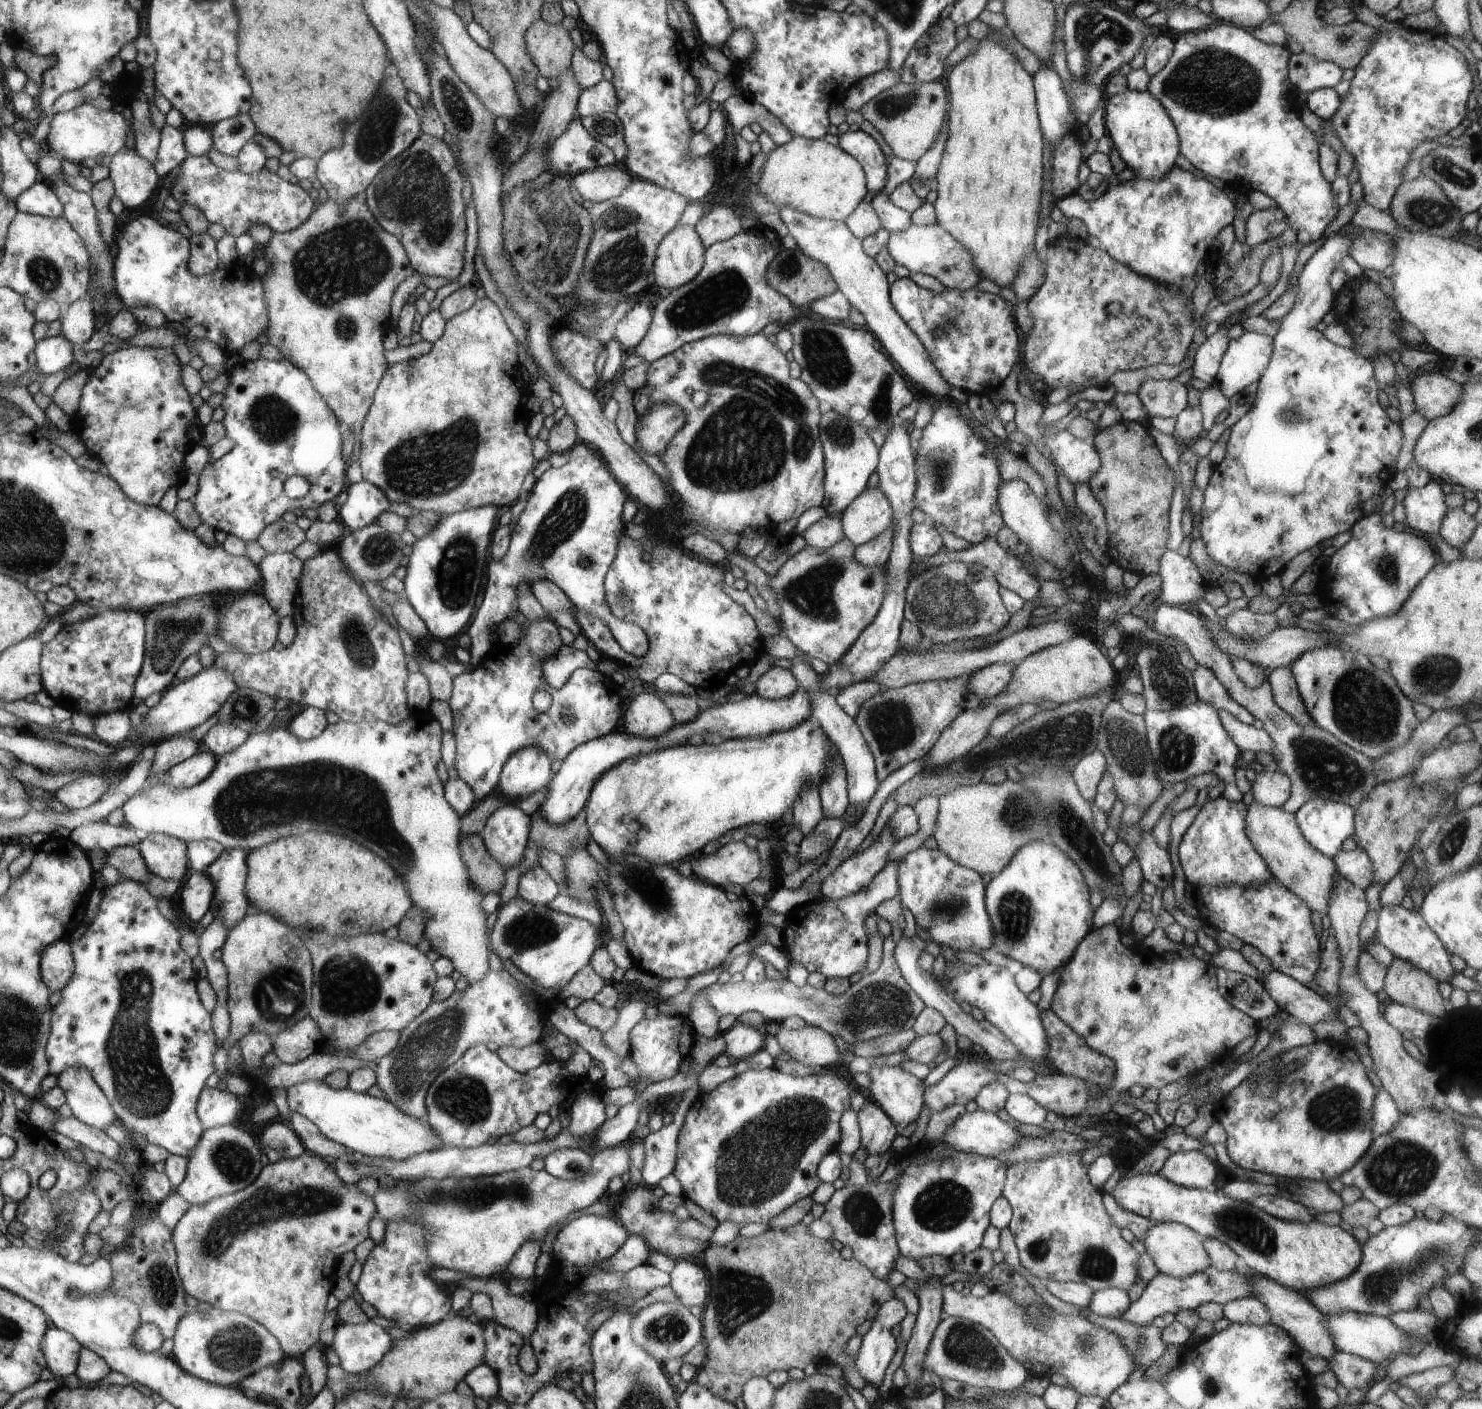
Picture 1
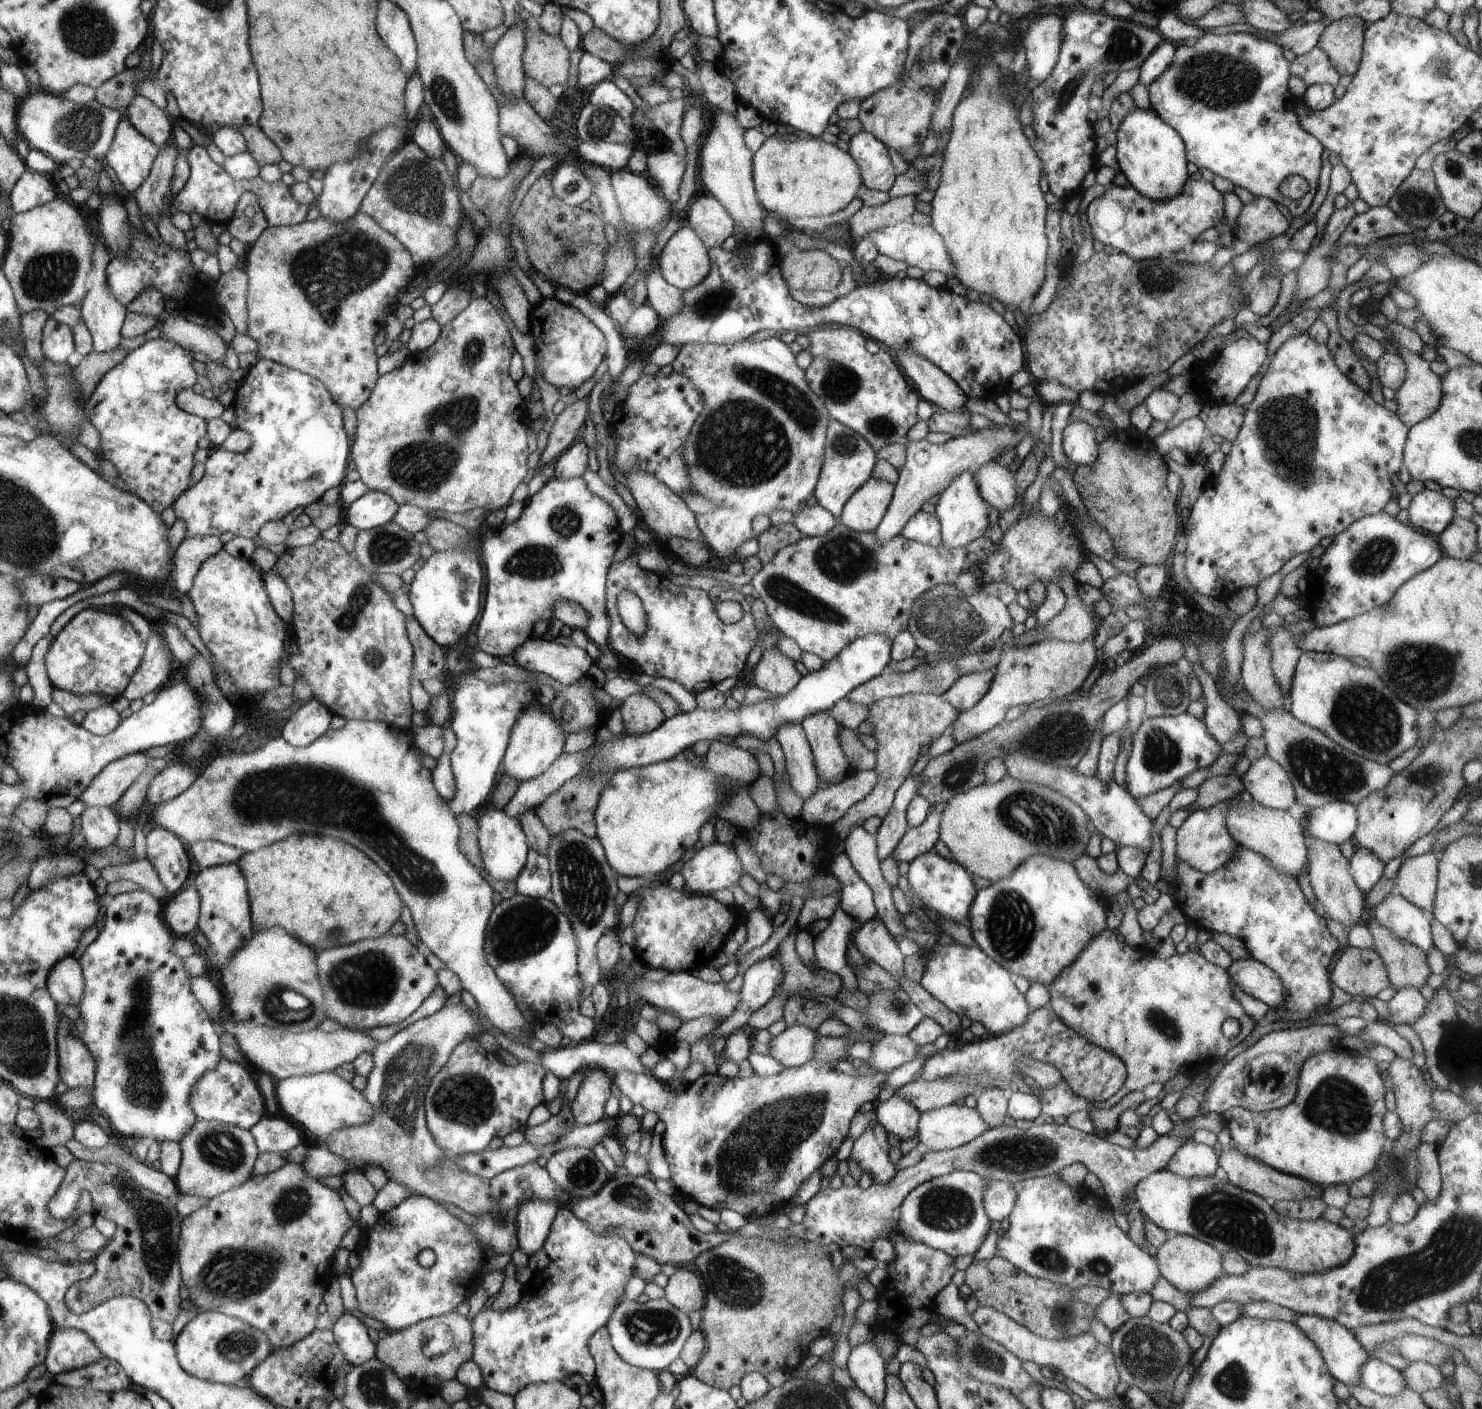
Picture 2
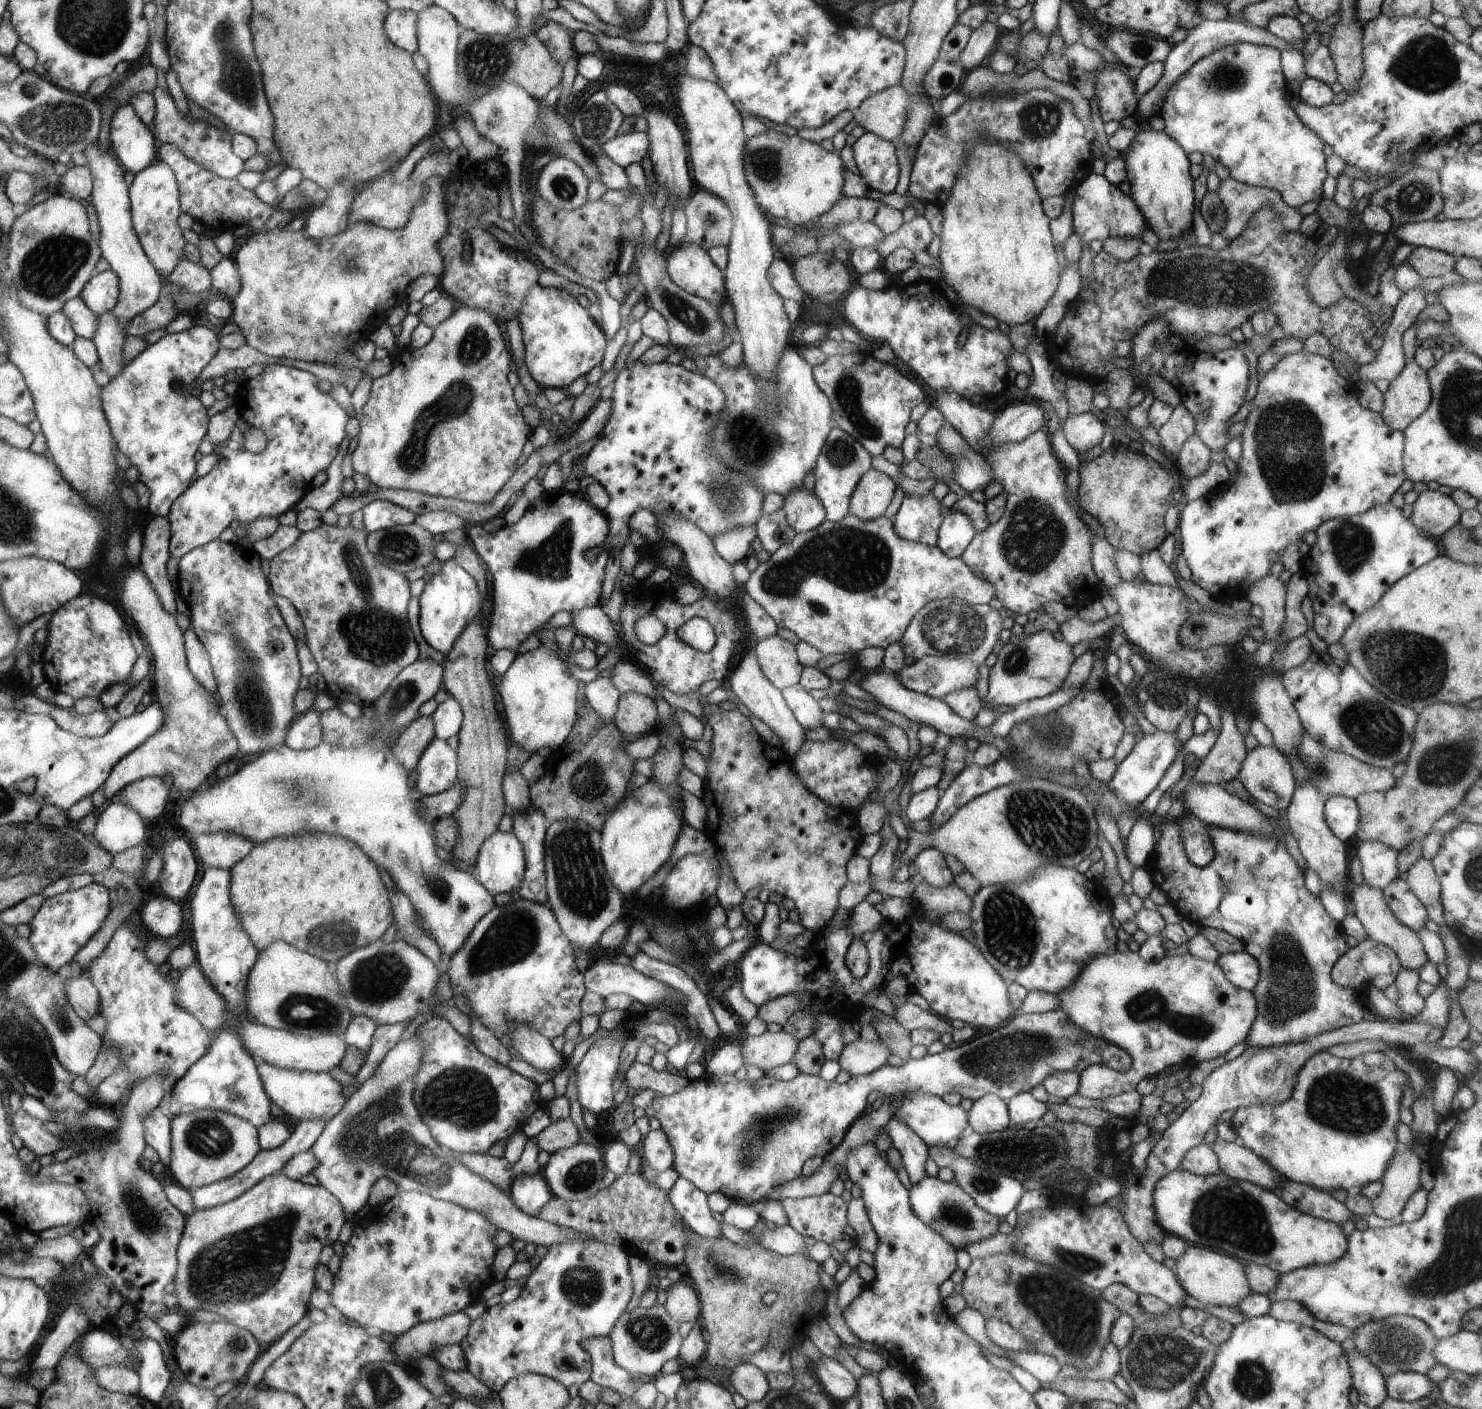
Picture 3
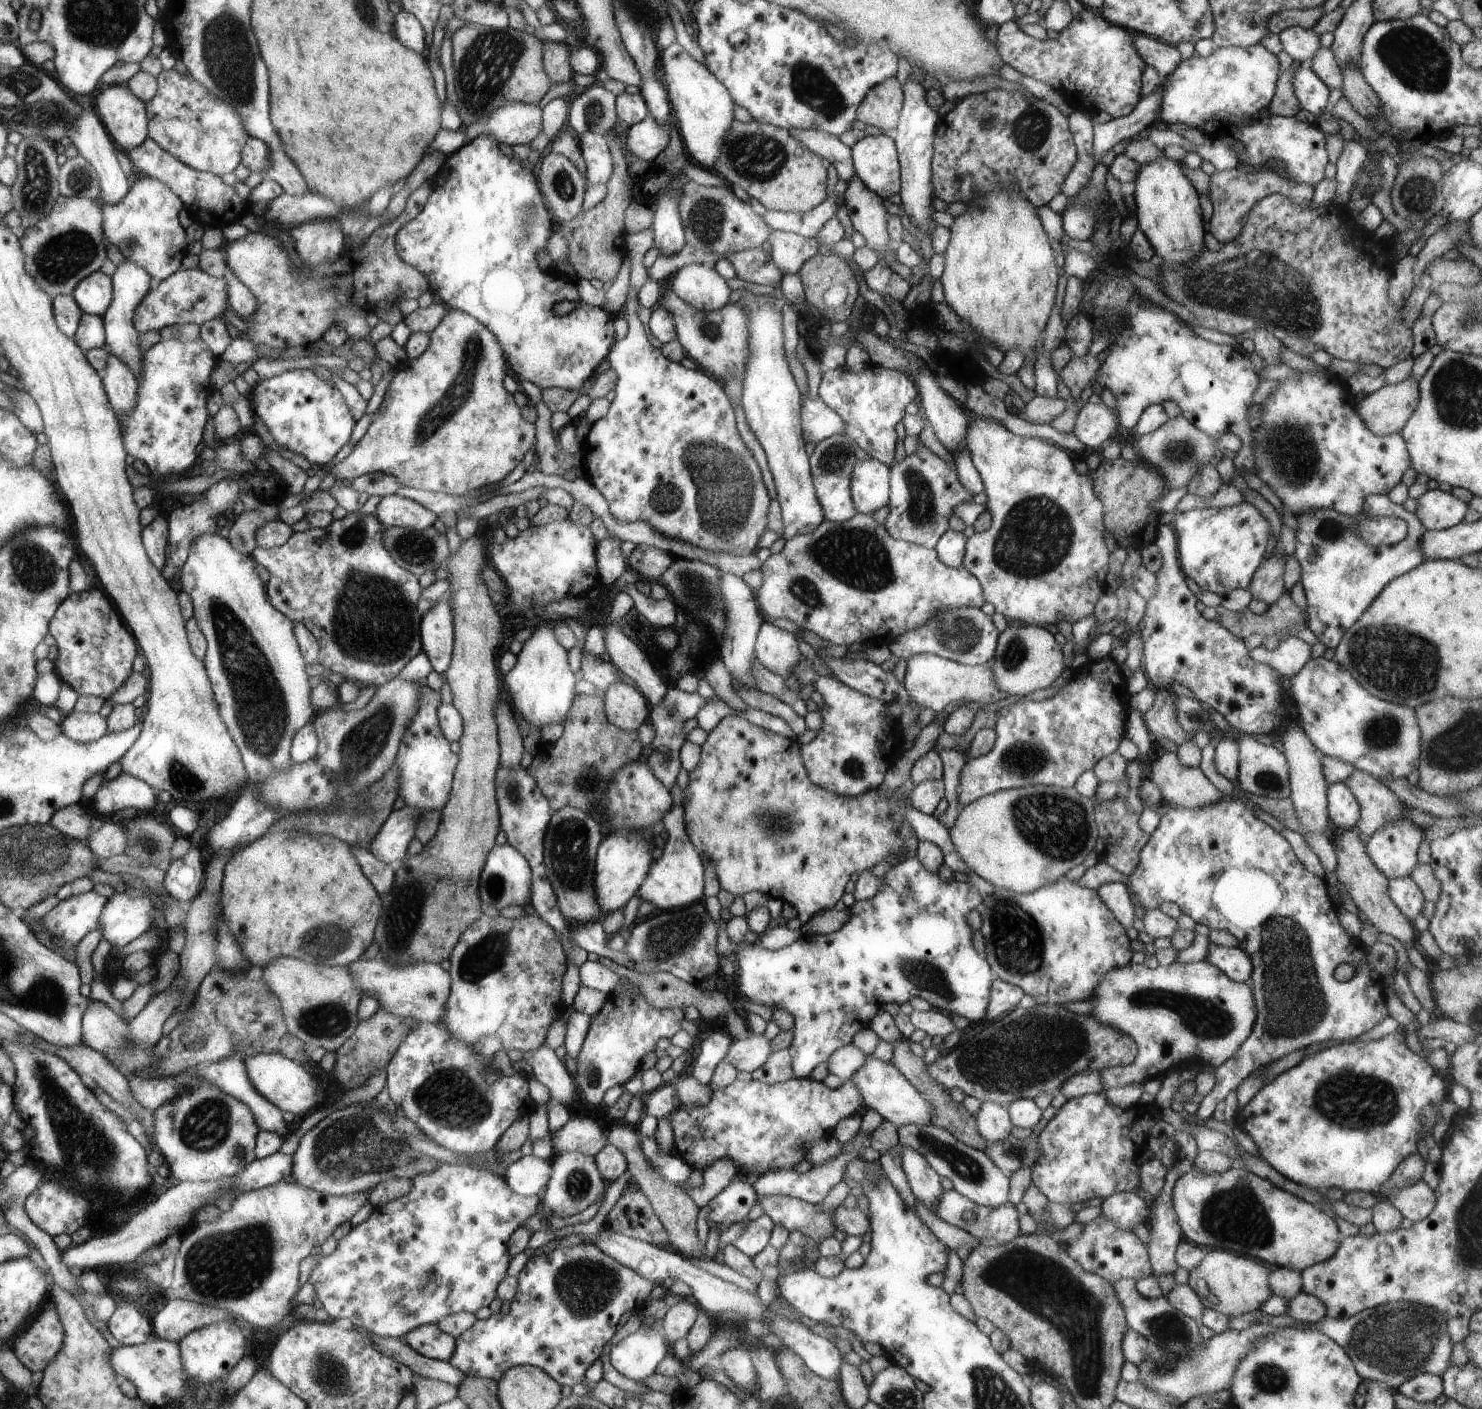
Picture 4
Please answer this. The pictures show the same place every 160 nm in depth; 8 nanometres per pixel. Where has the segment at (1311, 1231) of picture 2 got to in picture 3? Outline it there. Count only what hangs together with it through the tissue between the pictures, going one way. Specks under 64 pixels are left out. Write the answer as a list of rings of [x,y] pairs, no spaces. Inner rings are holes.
[[[1176,1169],[1159,1179],[1154,1189],[1153,1199],[1153,1207],[1158,1215],[1159,1224],[1165,1230],[1166,1234],[1172,1233],[1173,1235],[1179,1236],[1182,1240],[1185,1240],[1189,1244],[1201,1247],[1210,1247],[1236,1257],[1245,1264],[1256,1263],[1260,1266],[1265,1266],[1278,1271],[1280,1274],[1302,1267],[1312,1266],[1314,1264],[1325,1265],[1326,1263],[1336,1262],[1339,1258],[1342,1258],[1342,1255],[1346,1252],[1347,1246],[1349,1245],[1349,1238],[1342,1232],[1341,1225],[1337,1225],[1335,1222],[1330,1222],[1323,1218],[1318,1218],[1295,1209],[1293,1206],[1290,1206],[1276,1191],[1264,1188],[1259,1184],[1252,1184],[1251,1182],[1238,1180],[1234,1177],[1230,1178],[1227,1174],[1222,1172],[1211,1175],[1197,1175],[1192,1174],[1190,1171]]]

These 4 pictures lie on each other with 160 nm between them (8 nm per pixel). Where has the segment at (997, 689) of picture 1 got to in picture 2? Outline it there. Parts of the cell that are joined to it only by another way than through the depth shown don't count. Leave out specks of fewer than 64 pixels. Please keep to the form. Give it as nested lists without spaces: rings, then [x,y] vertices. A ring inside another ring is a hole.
[[[988,669],[961,676],[944,694],[941,694],[941,697],[959,713],[966,712],[980,702],[989,689],[994,675],[995,670]]]

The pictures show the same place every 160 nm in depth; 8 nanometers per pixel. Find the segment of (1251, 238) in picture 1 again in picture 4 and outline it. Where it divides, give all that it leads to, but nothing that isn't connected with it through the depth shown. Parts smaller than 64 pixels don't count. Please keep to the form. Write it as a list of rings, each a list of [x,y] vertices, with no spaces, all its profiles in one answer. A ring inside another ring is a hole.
[[[1234,168],[1224,171],[1213,171],[1210,178],[1210,196],[1213,204],[1213,214],[1210,222],[1206,225],[1207,233],[1222,243],[1232,242],[1233,238],[1240,234],[1247,215],[1254,206],[1263,200],[1266,196],[1282,194],[1290,200],[1290,204],[1296,206],[1306,206],[1310,204],[1313,198],[1313,188],[1298,184],[1298,182],[1290,182],[1288,178],[1282,178],[1276,172],[1245,172],[1240,168]]]

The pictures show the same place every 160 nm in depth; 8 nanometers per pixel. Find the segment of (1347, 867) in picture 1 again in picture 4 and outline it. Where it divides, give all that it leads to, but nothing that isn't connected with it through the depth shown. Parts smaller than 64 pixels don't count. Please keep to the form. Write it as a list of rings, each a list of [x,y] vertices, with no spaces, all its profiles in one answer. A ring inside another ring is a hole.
[[[1407,818],[1396,820],[1371,836],[1366,852],[1389,880],[1408,877],[1419,864],[1417,852],[1424,838],[1422,831],[1422,827]]]

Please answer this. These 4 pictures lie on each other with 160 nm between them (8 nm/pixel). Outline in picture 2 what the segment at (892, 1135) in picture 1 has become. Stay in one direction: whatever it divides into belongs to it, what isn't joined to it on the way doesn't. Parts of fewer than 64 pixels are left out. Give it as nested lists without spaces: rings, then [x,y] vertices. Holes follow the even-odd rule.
[[[877,1122],[867,1129],[853,1144],[852,1158],[862,1169],[868,1172],[873,1185],[888,1185],[897,1176],[895,1165],[889,1160],[890,1149],[887,1130]]]

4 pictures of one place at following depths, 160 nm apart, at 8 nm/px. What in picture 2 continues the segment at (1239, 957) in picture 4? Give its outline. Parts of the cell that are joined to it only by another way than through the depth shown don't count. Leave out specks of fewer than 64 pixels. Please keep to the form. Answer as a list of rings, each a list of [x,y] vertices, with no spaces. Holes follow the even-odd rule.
[[[1250,957],[1232,961],[1227,973],[1234,985],[1238,985],[1245,993],[1256,1000],[1264,1001],[1273,1009],[1280,1003],[1287,993],[1280,977],[1271,968]]]

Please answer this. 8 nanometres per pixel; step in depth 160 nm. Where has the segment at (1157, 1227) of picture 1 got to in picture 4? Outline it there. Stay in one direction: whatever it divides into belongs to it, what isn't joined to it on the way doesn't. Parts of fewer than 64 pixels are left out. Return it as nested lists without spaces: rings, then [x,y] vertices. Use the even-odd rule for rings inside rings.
[[[1214,1249],[1206,1252],[1204,1260],[1196,1264],[1188,1274],[1187,1286],[1198,1294],[1205,1309],[1214,1310],[1228,1317],[1254,1312],[1272,1295],[1268,1284],[1270,1270],[1264,1263],[1226,1250]]]

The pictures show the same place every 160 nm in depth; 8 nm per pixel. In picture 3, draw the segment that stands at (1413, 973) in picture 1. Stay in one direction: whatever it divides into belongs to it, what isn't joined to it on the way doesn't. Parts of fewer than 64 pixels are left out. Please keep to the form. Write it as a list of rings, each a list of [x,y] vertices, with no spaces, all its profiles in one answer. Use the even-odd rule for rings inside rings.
[[[1364,882],[1362,884],[1351,884],[1348,898],[1356,905],[1355,915],[1366,929],[1368,936],[1376,942],[1389,946],[1397,954],[1402,967],[1418,972],[1418,968],[1422,968],[1428,962],[1419,934],[1413,928],[1402,924],[1394,916],[1384,898],[1382,889]]]

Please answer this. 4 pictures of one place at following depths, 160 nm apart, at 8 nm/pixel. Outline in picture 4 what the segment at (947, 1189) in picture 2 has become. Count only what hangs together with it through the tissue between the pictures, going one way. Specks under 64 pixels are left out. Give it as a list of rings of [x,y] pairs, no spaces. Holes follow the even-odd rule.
[[[944,1190],[944,1194],[940,1196],[940,1200],[932,1208],[932,1212],[934,1216],[938,1216],[938,1219],[944,1220],[950,1226],[956,1226],[956,1228],[960,1228],[980,1240],[994,1238],[999,1244],[1005,1244],[1021,1235],[1020,1214],[1011,1203],[998,1206],[998,1208],[990,1208],[990,1206],[982,1206],[971,1202],[954,1190]]]

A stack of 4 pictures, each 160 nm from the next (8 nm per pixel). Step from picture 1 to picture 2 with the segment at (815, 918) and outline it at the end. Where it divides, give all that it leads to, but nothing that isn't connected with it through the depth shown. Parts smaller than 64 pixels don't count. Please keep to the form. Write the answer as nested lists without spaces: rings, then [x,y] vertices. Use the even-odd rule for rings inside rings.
[[[945,802],[931,805],[931,811],[926,820],[917,827],[909,827],[894,850],[897,865],[900,862],[910,862],[921,854],[930,852],[936,846],[940,835],[941,816]]]

